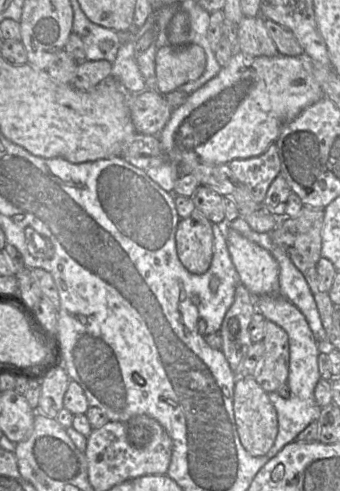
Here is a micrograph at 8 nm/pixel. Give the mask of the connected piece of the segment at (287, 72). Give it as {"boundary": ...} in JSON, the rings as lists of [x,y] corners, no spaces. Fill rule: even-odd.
{"boundary":[[[243,52],[233,54],[215,77],[189,94],[185,103],[172,111],[170,120],[158,134],[169,161],[147,169],[146,173],[165,191],[172,192],[179,178],[178,165],[181,162],[228,164],[234,159],[259,156],[276,142],[285,124],[323,97],[323,90],[299,57],[280,54],[271,57],[250,56]]]}

